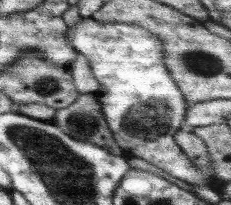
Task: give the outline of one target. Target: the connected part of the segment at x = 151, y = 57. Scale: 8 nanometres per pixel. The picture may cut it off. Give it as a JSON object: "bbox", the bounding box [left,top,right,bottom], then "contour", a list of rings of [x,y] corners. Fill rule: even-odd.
{"bbox":[64,18,215,188],"contour":[[[83,18],[83,21],[79,21],[79,25],[68,27],[64,37],[78,55],[81,54],[87,58],[93,77],[99,81],[101,89],[92,94],[101,104],[107,126],[111,129],[114,140],[124,153],[127,153],[129,157],[141,157],[141,159],[153,163],[155,167],[163,169],[169,175],[188,183],[208,188],[215,186],[208,181],[210,177],[206,173],[197,171],[183,150],[175,143],[174,136],[183,126],[189,103],[163,63],[164,45],[161,39],[157,39],[155,34],[149,33],[147,29],[131,25],[131,23],[97,23],[91,18]]]}

